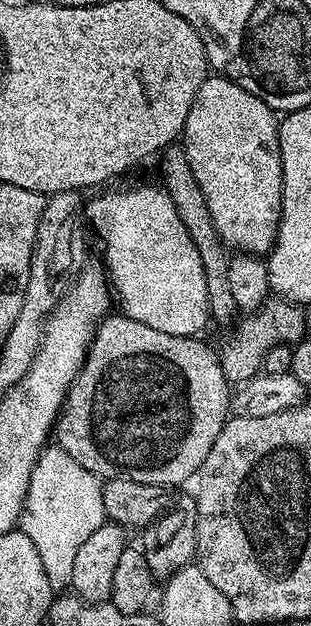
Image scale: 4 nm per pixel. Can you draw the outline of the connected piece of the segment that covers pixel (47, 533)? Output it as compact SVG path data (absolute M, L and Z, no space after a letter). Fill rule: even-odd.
M46 446L33 465L19 529L39 551L39 561L43 561L47 581L53 588L65 589L72 584L79 545L106 521L102 480L83 469L62 447Z

